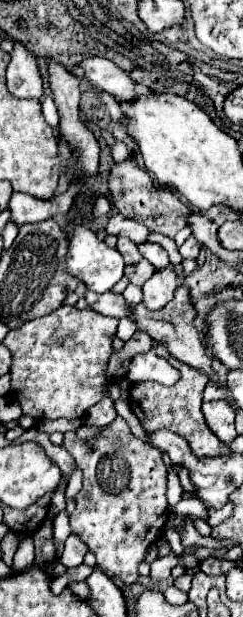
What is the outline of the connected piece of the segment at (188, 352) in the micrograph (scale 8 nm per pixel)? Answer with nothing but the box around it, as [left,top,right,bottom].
[131,285,219,381]

